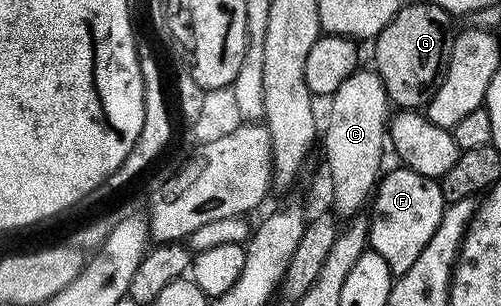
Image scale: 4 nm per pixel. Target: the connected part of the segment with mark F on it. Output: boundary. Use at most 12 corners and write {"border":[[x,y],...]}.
{"border":[[388,168],[373,192],[370,252],[409,271],[445,208],[436,178]]}

